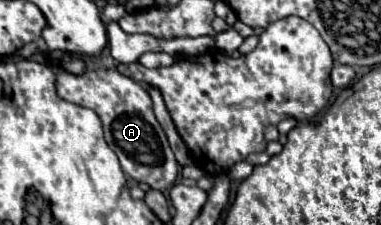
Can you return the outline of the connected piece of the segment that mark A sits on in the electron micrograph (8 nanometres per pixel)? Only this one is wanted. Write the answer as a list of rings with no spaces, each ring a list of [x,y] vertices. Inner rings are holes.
[[[89,70],[83,76],[61,72],[57,76],[57,94],[67,102],[97,112],[97,116],[103,122],[105,140],[111,146],[111,150],[117,154],[121,168],[129,178],[137,182],[145,182],[151,188],[169,188],[171,184],[175,184],[179,174],[179,164],[169,148],[165,132],[155,120],[151,108],[151,96],[147,88],[119,74],[117,70],[95,70],[95,72]]]

